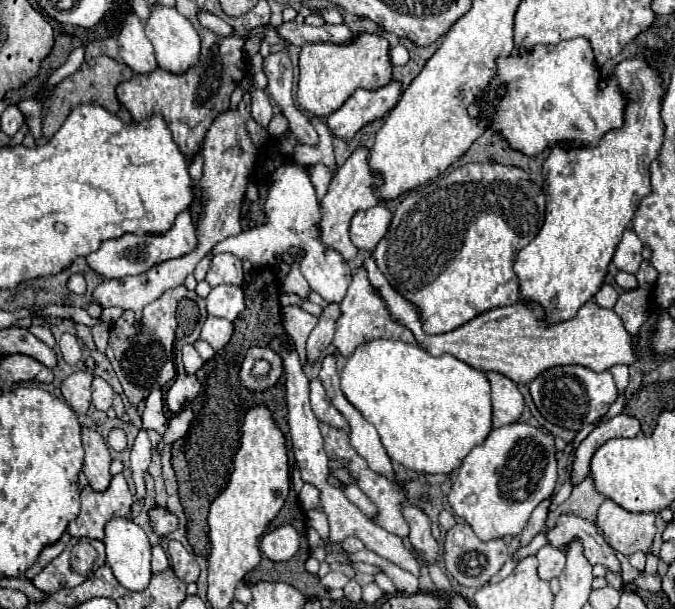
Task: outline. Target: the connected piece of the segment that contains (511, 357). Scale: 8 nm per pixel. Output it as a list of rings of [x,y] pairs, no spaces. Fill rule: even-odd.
[[[372,256],[364,260],[364,266],[368,270],[368,278],[372,286],[388,302],[388,310],[392,318],[408,326],[414,332],[418,344],[426,348],[432,356],[452,354],[480,372],[494,370],[504,374],[516,384],[530,384],[538,374],[542,374],[544,370],[552,366],[580,364],[594,372],[604,372],[616,364],[630,366],[640,358],[640,346],[632,344],[636,336],[632,336],[624,328],[622,318],[614,310],[600,308],[592,300],[588,300],[572,320],[558,322],[558,324],[548,324],[544,320],[544,310],[542,306],[538,306],[538,302],[518,300],[516,304],[510,304],[510,306],[498,306],[498,308],[486,310],[478,314],[474,320],[458,326],[452,332],[428,336],[422,330],[422,322],[420,322],[416,306],[406,302],[400,294],[392,290],[392,286],[386,282],[384,274],[378,270]]]

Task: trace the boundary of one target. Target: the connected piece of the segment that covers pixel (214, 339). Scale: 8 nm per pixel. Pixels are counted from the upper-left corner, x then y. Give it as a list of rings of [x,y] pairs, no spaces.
[[[208,316],[208,320],[204,322],[204,328],[202,328],[202,340],[206,340],[214,350],[222,350],[222,346],[226,346],[226,342],[230,342],[232,330],[234,330],[232,322],[228,322],[224,318]]]

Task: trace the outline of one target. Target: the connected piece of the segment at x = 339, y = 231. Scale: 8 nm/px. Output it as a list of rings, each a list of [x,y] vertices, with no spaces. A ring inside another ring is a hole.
[[[360,146],[352,152],[352,156],[336,170],[334,178],[332,178],[332,184],[330,184],[330,190],[328,194],[322,198],[322,222],[320,222],[320,238],[322,242],[328,246],[328,248],[334,248],[338,252],[342,252],[344,260],[352,260],[356,254],[358,254],[358,248],[350,242],[350,218],[358,212],[358,210],[368,210],[376,204],[384,204],[382,198],[376,196],[376,190],[382,186],[382,176],[376,174],[370,164],[368,164],[368,148],[366,146]]]

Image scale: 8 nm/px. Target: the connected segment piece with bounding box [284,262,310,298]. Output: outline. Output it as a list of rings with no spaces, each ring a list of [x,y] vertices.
[[[294,262],[292,264],[292,270],[290,270],[290,274],[286,276],[286,280],[284,280],[284,290],[286,292],[294,292],[294,294],[298,294],[300,298],[308,298],[308,292],[310,292],[310,286],[308,286],[308,282],[306,282],[306,278],[300,274],[300,262]]]

